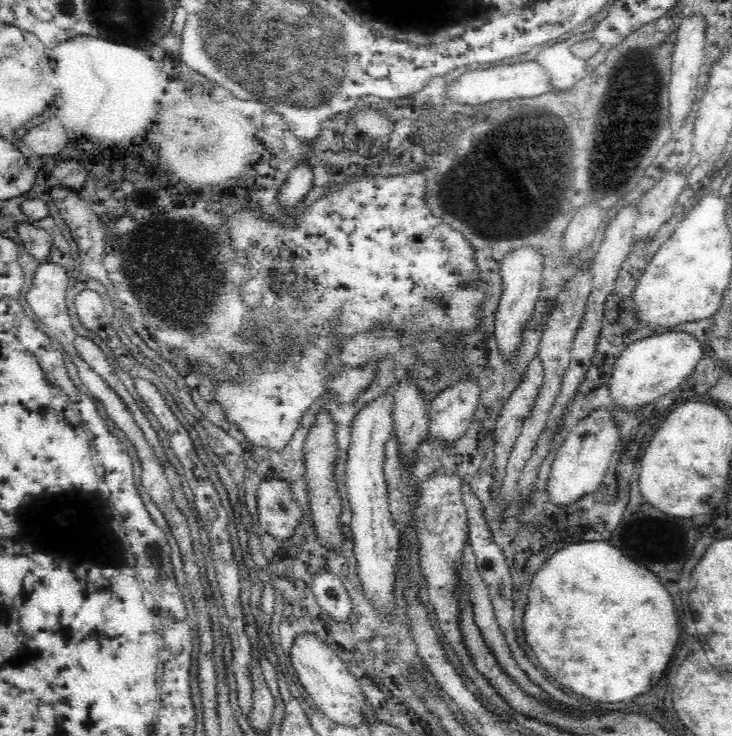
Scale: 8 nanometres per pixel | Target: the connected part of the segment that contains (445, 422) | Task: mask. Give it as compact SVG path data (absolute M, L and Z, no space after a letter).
M464 377L439 392L429 404L428 434L449 447L469 428L480 396L472 377Z

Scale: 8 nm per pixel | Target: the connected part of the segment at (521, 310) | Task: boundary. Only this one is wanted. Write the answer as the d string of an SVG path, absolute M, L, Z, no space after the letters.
M532 245L514 249L506 253L500 261L499 276L502 278L502 288L495 316L494 338L504 361L509 361L515 355L521 343L523 330L532 316L542 288L542 262L544 257Z

